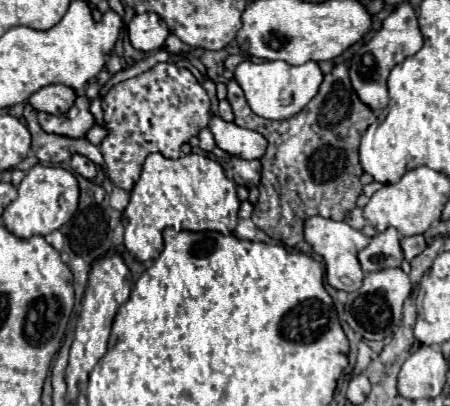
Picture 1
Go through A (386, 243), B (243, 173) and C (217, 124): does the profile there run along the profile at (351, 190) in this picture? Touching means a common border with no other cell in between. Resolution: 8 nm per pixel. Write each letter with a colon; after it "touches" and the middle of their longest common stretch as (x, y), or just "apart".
A: apart
B: touches (261, 172)
C: touches (255, 131)

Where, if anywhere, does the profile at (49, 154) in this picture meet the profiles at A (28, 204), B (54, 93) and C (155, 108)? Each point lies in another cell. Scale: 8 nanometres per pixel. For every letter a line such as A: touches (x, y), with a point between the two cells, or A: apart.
A: touches (51, 164)
B: touches (32, 106)
C: touches (102, 157)

